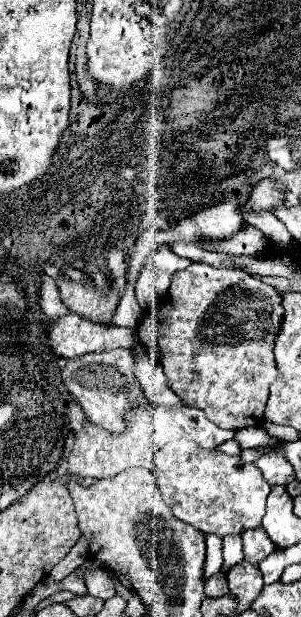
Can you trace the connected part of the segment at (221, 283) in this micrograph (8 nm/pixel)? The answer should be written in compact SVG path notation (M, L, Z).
M195 262L185 270L179 270L171 278L167 302L155 316L145 316L137 326L137 338L153 356L157 354L169 388L183 400L183 404L201 408L209 420L225 430L241 430L259 426L263 422L265 400L269 384L275 380L273 346L275 336L281 330L283 306L281 294L269 284L261 284L243 270L215 268L203 262Z

